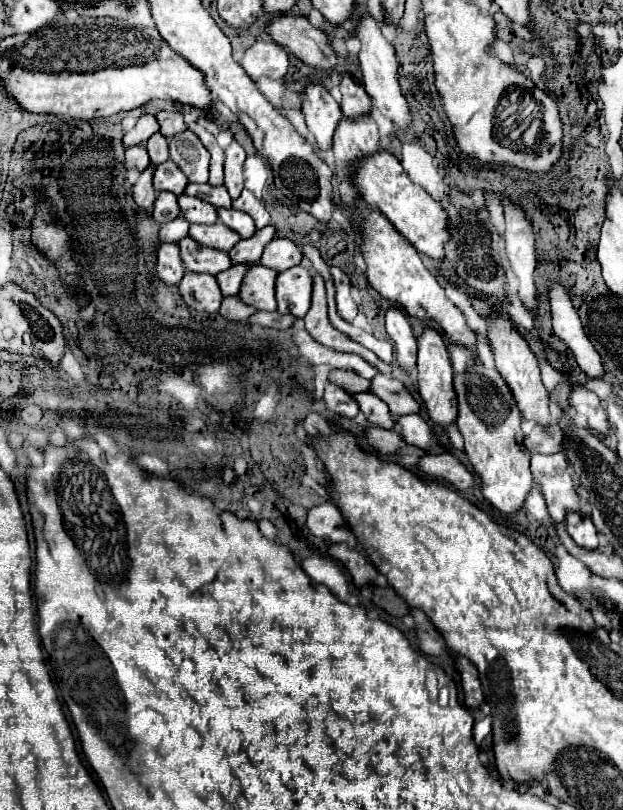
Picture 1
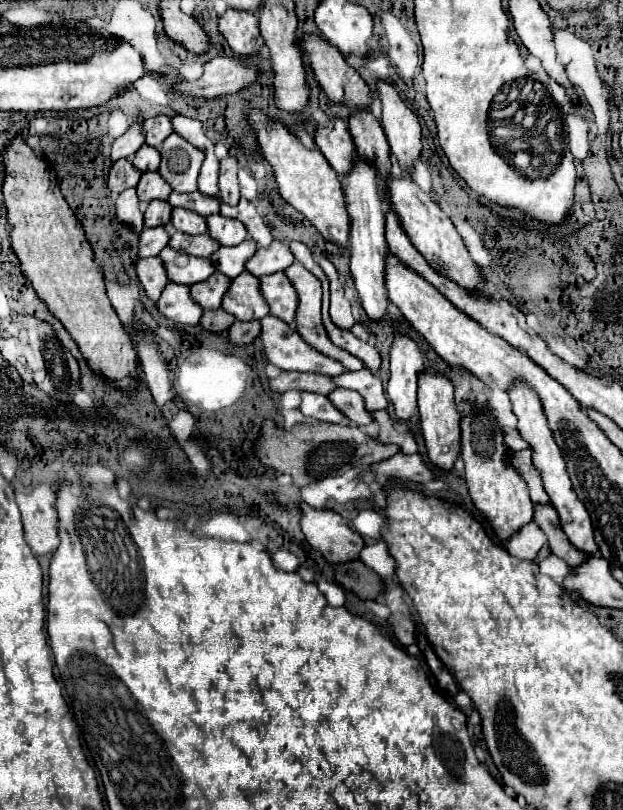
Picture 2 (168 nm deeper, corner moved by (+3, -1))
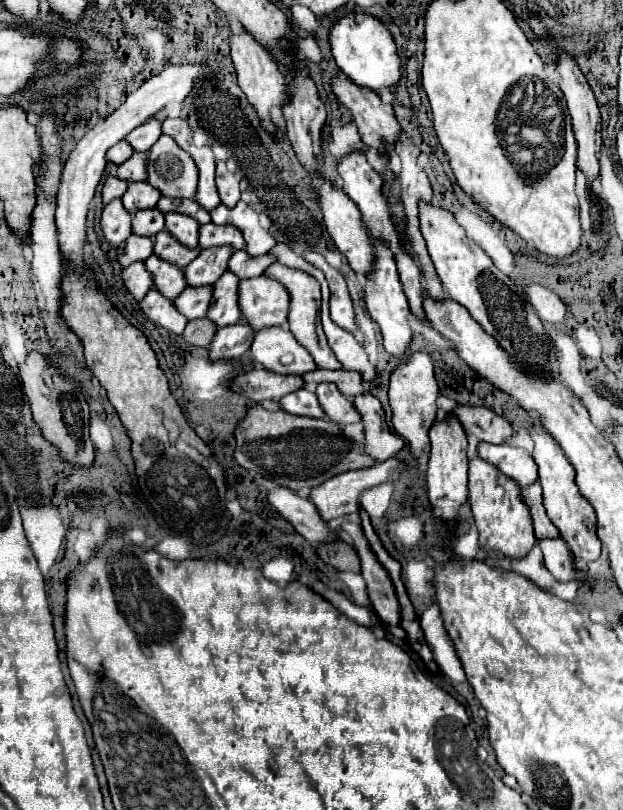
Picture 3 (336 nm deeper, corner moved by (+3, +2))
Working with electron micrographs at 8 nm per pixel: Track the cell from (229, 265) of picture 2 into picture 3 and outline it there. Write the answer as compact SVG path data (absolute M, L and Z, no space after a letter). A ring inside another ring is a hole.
M231 247L201 249L201 253L187 267L183 267L187 285L189 287L213 285L227 271L227 261L231 253L233 253Z

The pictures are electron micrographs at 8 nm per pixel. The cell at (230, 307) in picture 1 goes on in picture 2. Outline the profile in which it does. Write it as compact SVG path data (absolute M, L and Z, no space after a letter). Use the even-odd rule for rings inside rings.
M219 308L219 310L205 310L199 324L201 324L205 330L211 330L211 332L223 332L223 330L227 330L233 322L235 322L235 318L233 318L229 312L223 312L223 308Z

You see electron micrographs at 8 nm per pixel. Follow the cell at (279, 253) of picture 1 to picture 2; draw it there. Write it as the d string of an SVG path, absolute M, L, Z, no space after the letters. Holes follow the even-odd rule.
M273 240L269 248L259 248L255 256L245 264L245 268L255 276L273 274L289 268L295 262L295 256L289 252L289 246L281 240Z

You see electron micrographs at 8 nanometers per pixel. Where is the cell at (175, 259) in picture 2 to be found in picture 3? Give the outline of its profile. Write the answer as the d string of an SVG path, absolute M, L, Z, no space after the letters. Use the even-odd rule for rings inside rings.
M151 255L145 259L145 269L149 269L149 275L153 277L153 287L169 299L175 299L185 289L185 275L183 269L159 259L157 255Z

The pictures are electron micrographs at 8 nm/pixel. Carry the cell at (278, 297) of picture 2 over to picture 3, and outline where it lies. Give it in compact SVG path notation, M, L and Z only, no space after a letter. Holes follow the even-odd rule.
M269 277L243 279L239 281L239 309L243 321L249 323L255 331L273 325L285 325L289 293L279 285L279 281Z

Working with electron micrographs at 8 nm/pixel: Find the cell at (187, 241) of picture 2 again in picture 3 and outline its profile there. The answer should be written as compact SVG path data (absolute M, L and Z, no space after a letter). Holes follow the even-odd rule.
M161 231L161 233L155 235L153 253L157 257L177 265L177 267L185 267L199 255L199 249L187 249L179 241L175 241L167 231Z

